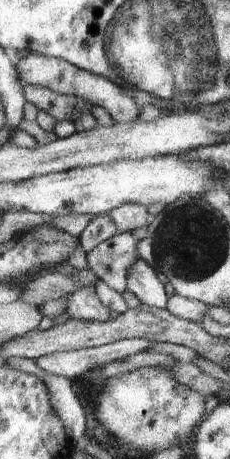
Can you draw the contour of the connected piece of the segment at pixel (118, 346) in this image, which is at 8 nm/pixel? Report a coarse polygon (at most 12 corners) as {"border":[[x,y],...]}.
{"border":[[119,339],[100,347],[35,359],[46,373],[72,380],[86,370],[147,351],[152,341]]}

